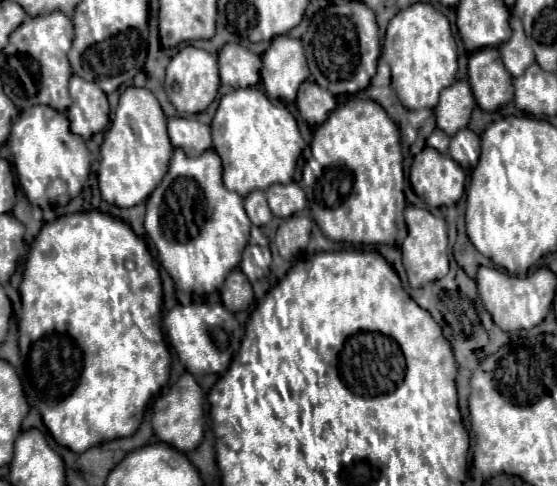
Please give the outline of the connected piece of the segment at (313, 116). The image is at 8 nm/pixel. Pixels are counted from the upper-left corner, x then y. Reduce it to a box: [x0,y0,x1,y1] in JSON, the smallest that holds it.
[296,81,336,127]

